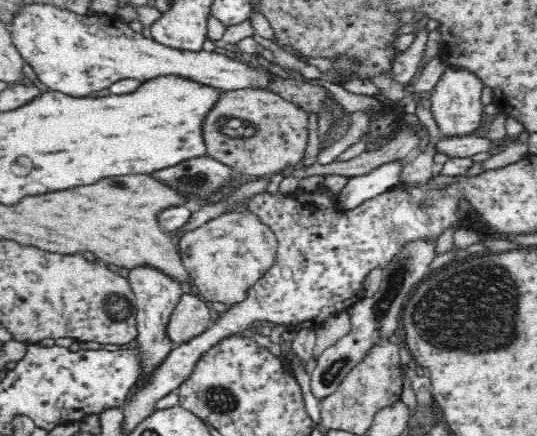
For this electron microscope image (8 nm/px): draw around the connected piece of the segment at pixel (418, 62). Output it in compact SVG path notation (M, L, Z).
M422 27L416 32L414 42L404 51L389 59L390 69L394 71L396 81L408 84L417 70L420 70L425 55L429 29Z

